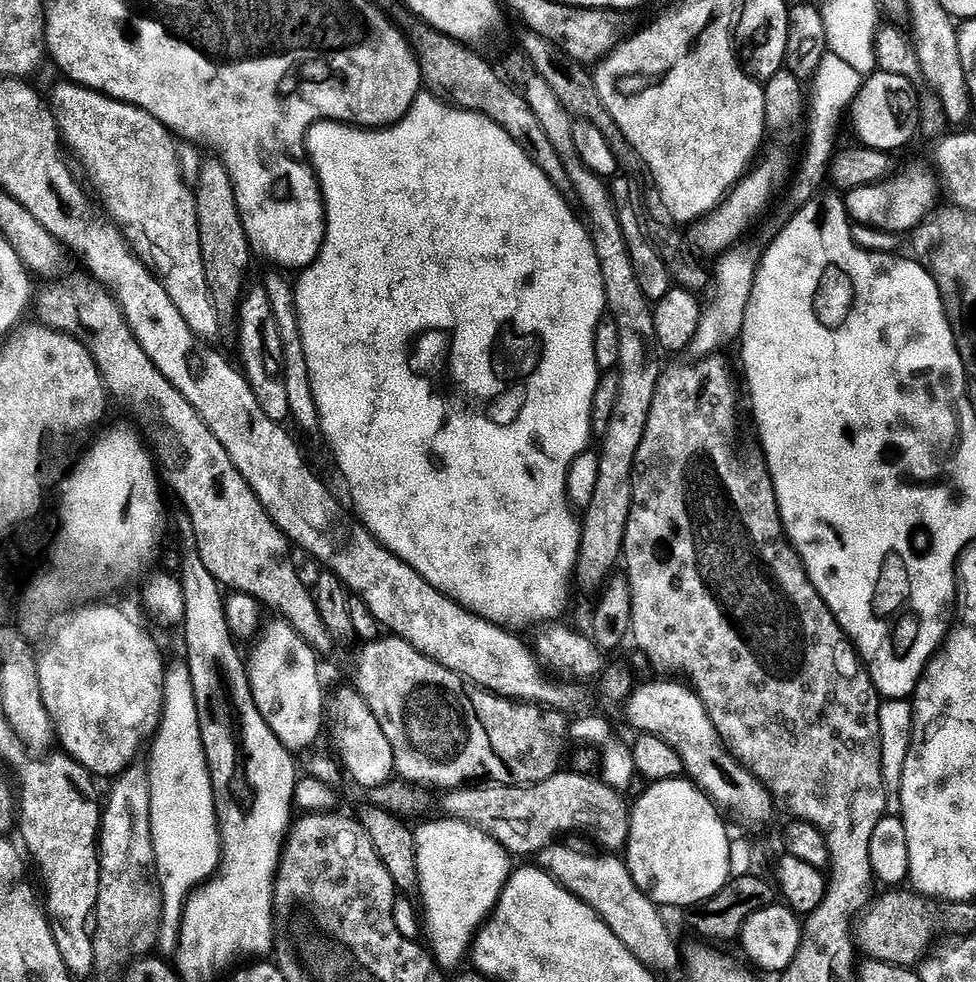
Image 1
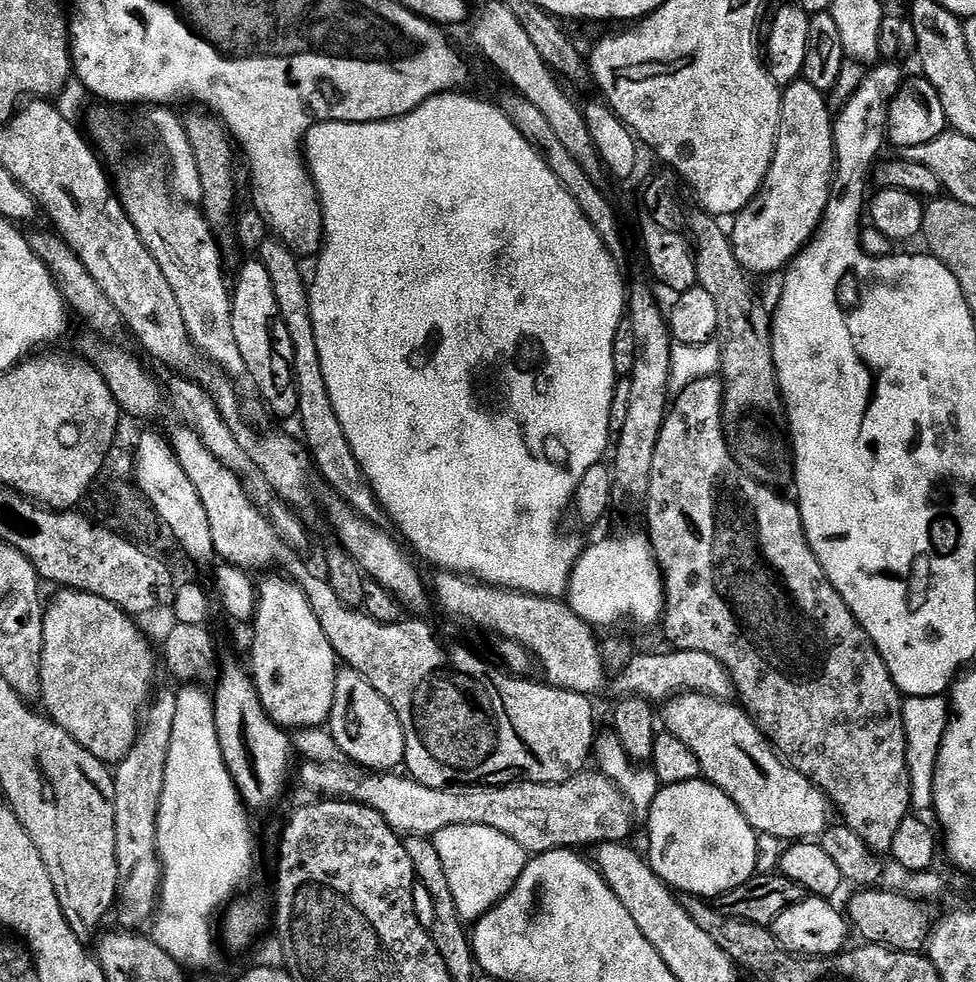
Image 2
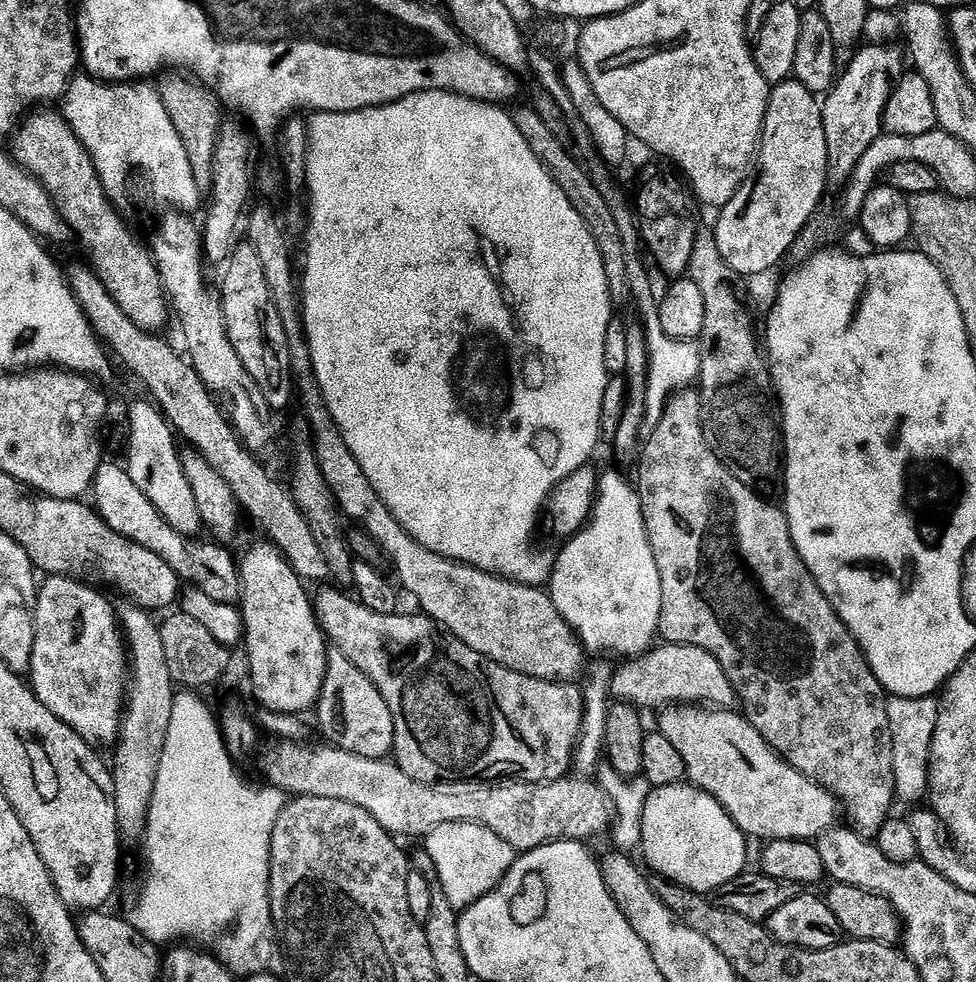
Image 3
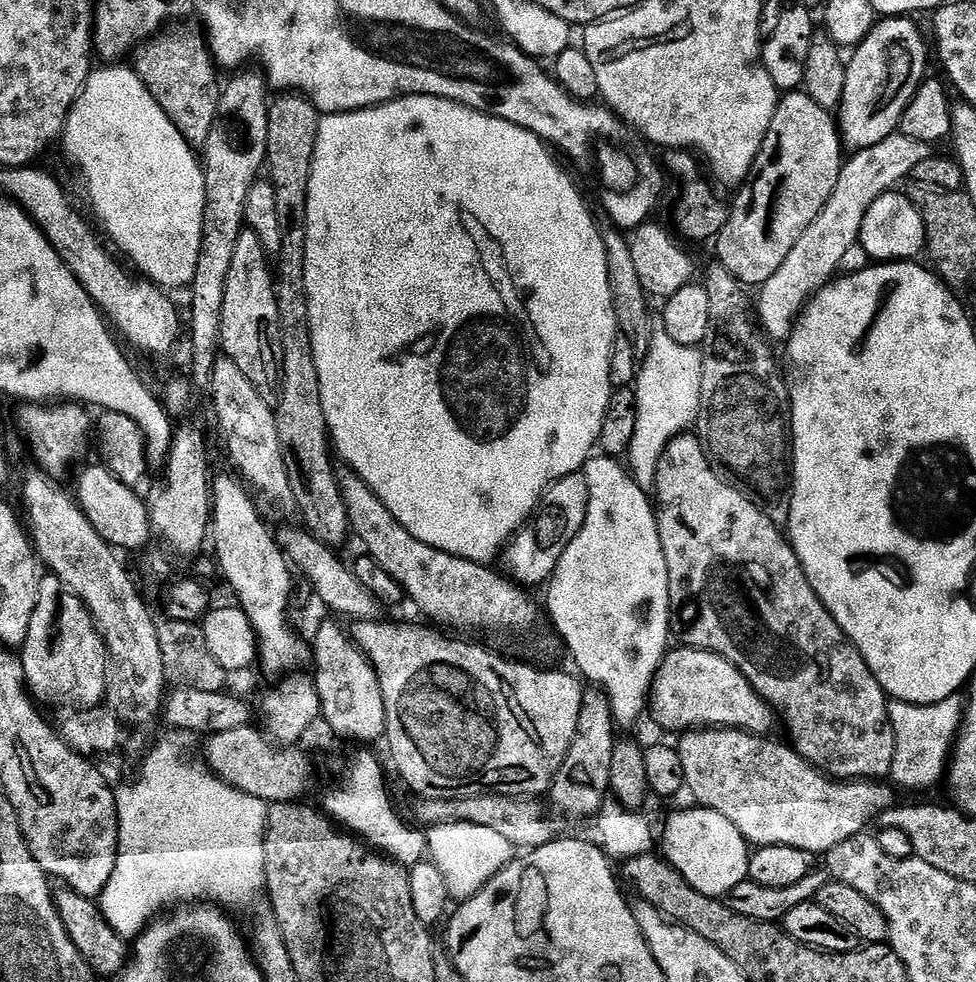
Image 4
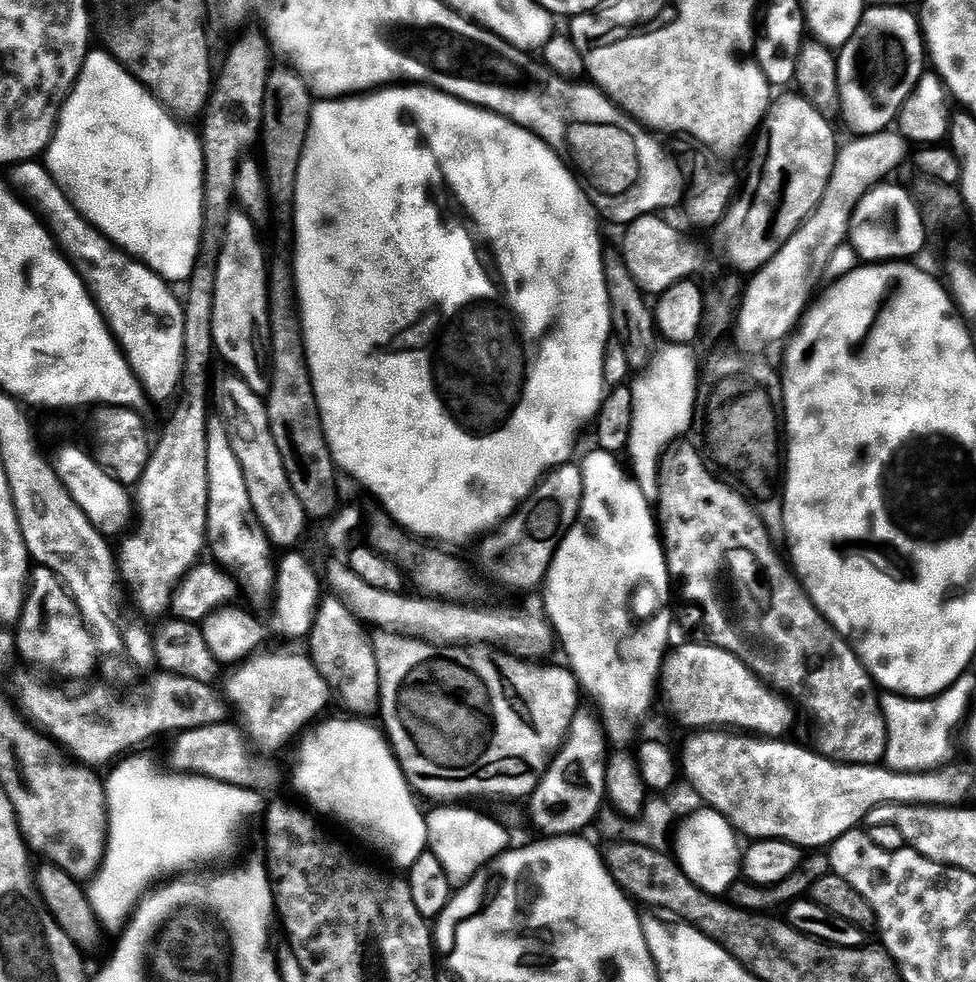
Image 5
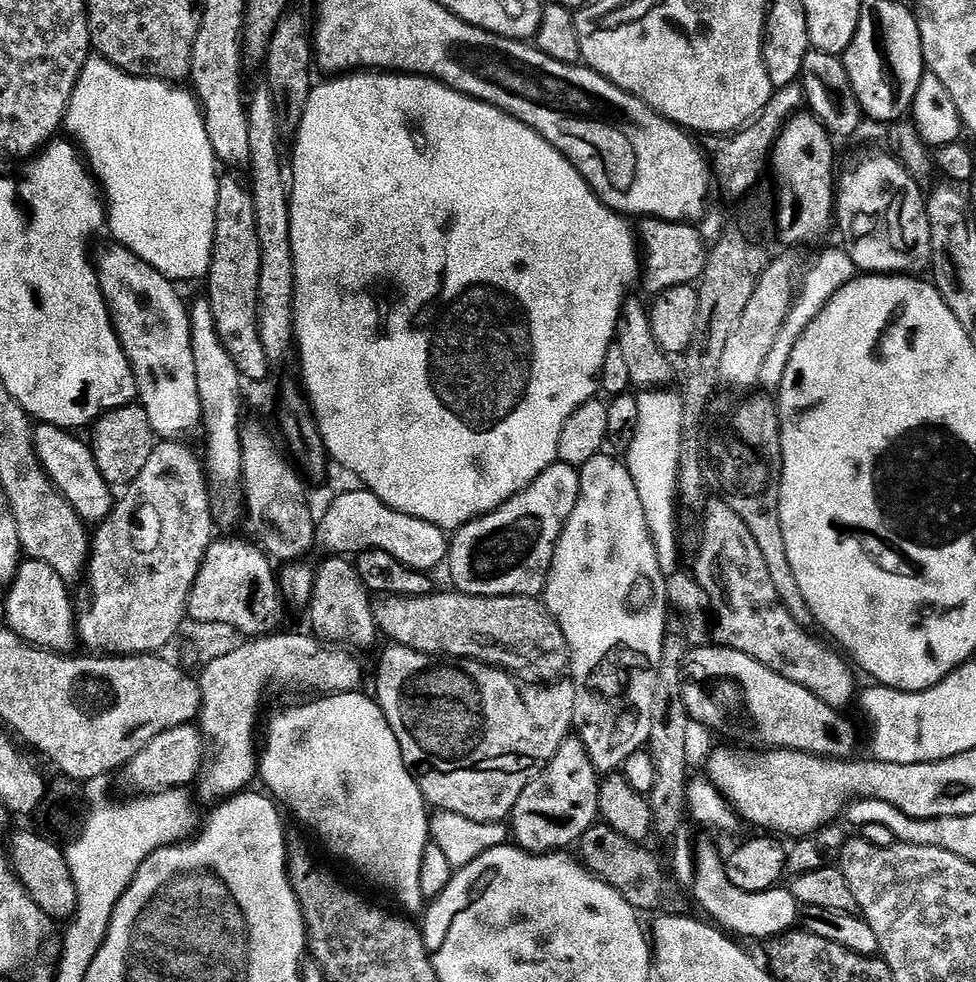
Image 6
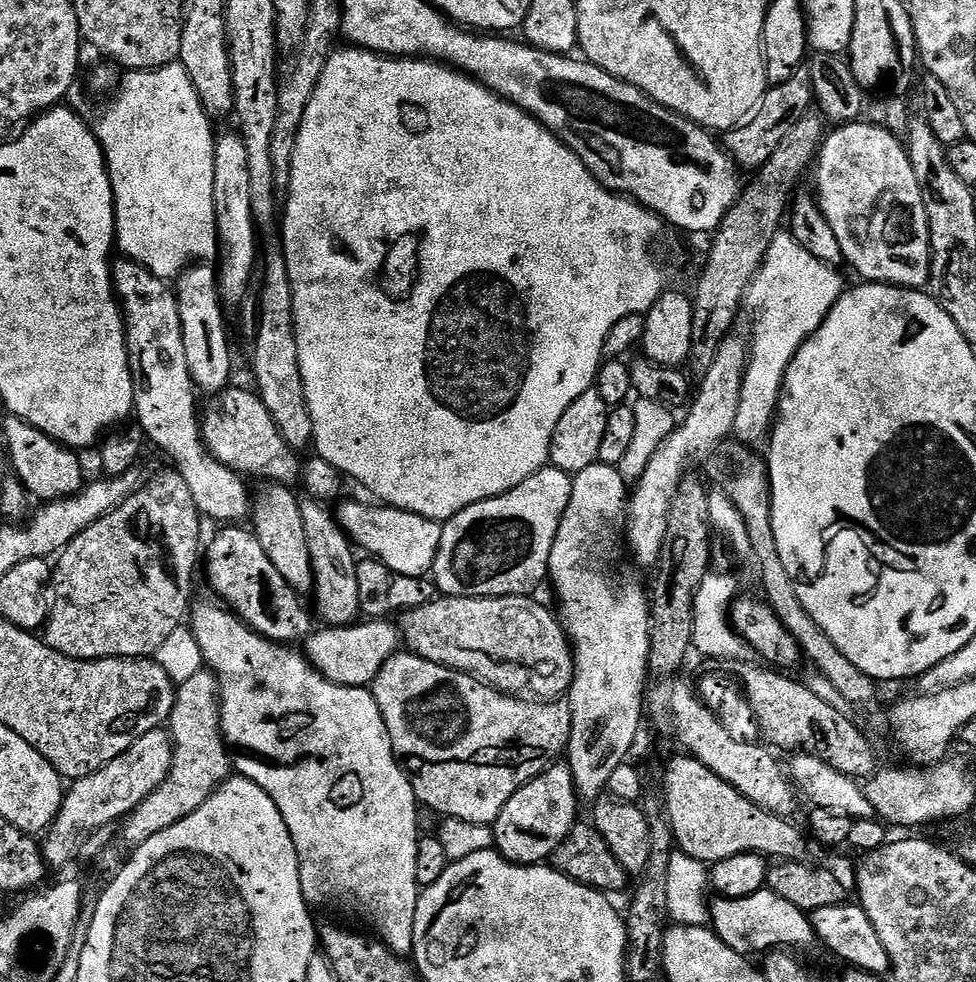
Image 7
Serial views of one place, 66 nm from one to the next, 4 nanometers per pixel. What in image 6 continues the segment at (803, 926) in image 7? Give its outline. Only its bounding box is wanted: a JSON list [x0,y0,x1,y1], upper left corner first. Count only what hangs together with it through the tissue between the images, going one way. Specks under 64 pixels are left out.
[694,844,802,942]

